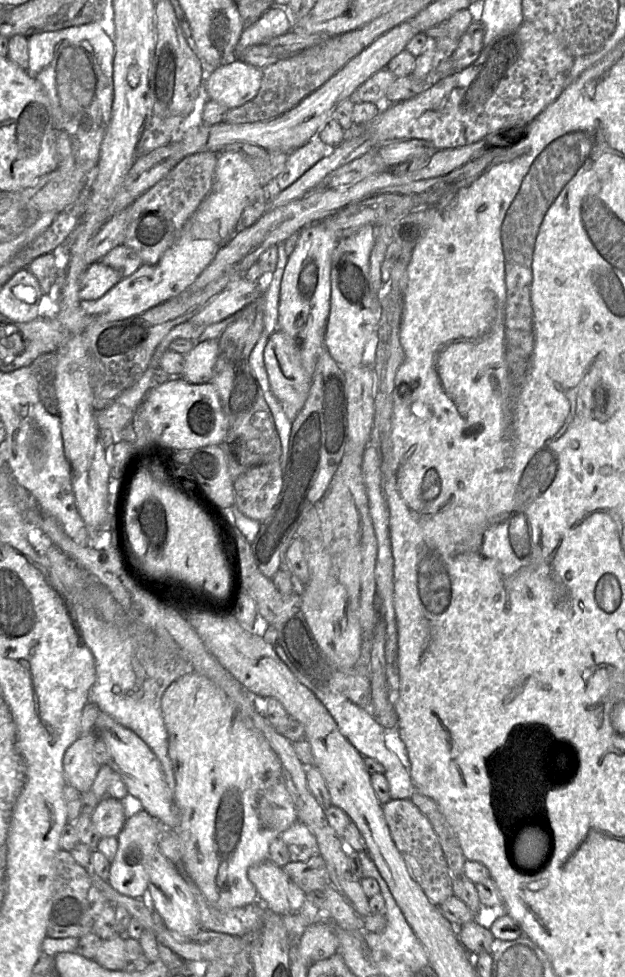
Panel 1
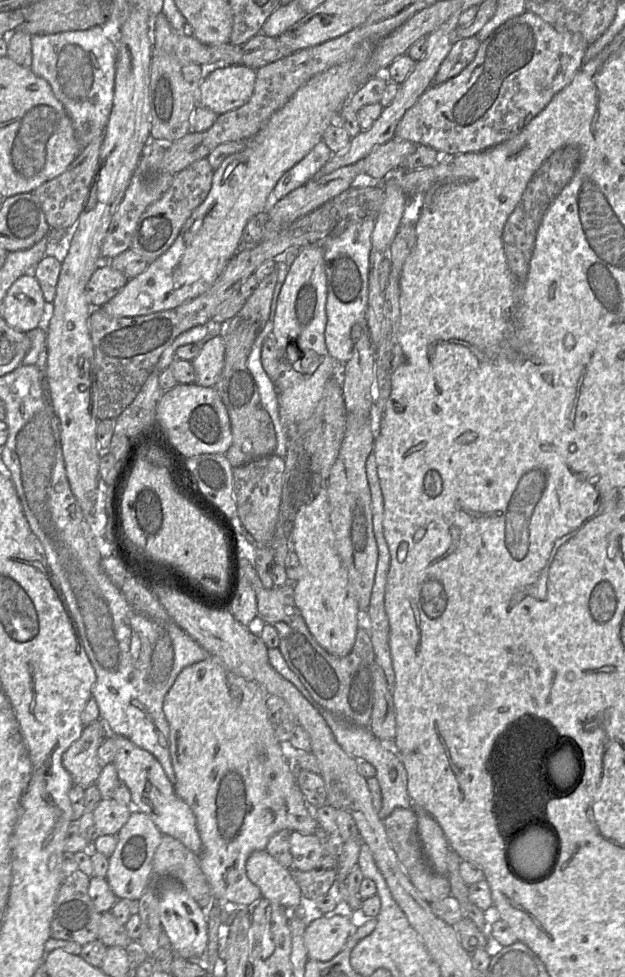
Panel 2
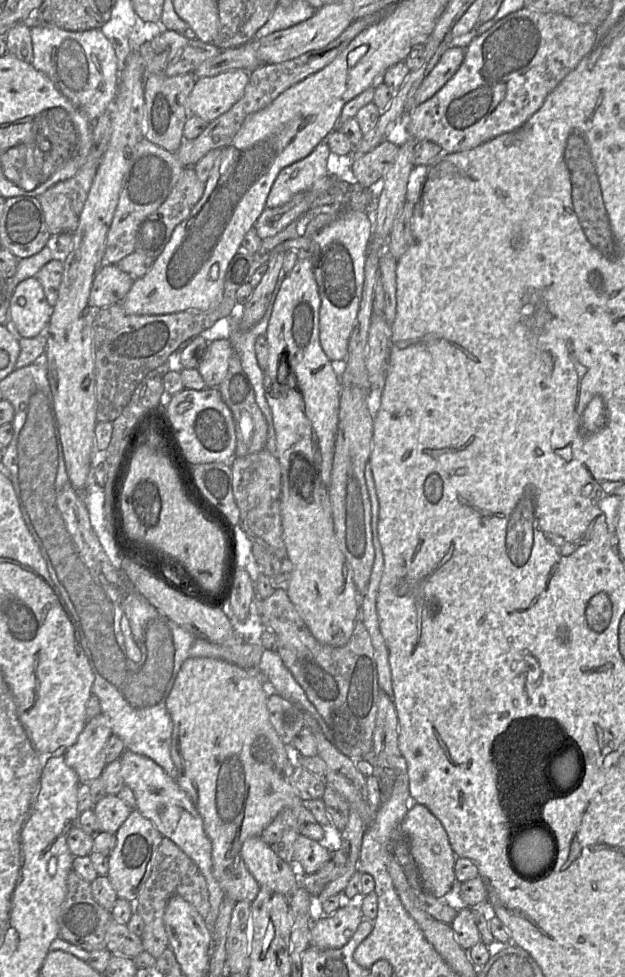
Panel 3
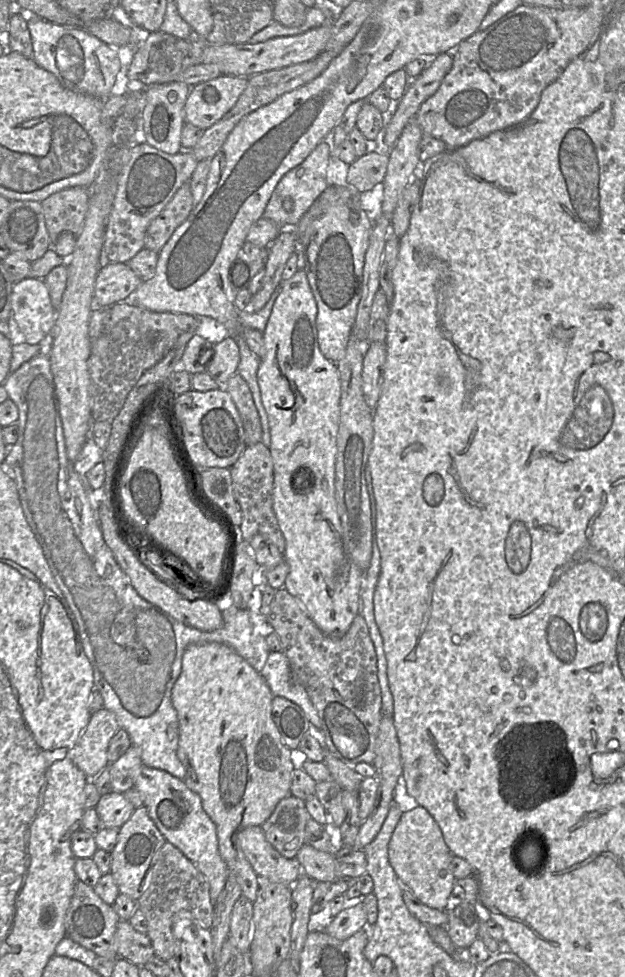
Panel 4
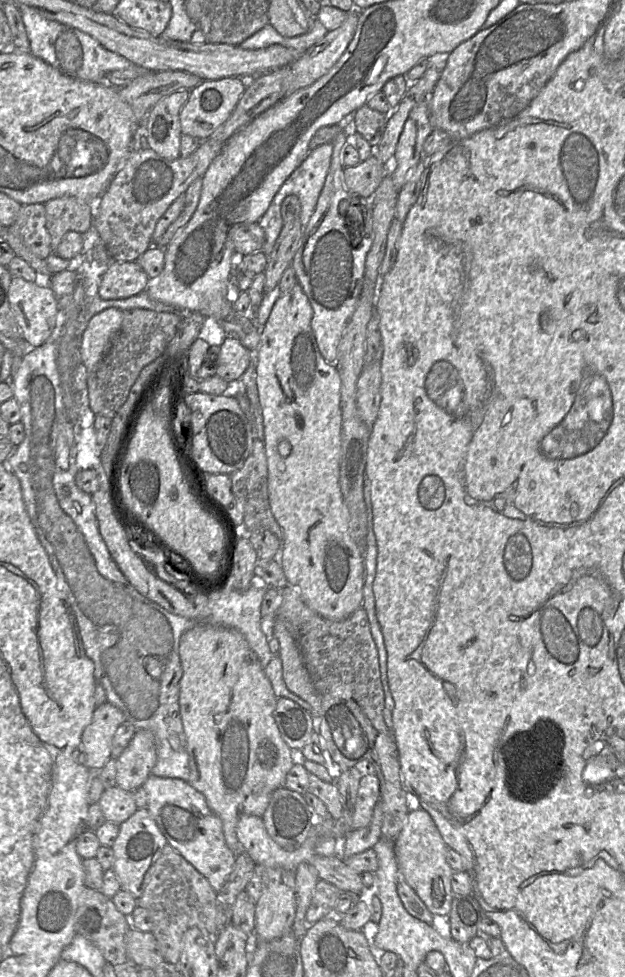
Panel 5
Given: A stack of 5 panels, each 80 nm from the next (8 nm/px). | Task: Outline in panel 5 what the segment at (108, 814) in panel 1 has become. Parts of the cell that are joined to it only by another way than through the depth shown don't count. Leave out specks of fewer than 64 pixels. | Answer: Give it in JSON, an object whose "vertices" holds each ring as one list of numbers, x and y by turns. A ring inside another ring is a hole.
{"vertices":[[118,786,105,789,98,802,107,822,120,825,138,809,130,791]]}

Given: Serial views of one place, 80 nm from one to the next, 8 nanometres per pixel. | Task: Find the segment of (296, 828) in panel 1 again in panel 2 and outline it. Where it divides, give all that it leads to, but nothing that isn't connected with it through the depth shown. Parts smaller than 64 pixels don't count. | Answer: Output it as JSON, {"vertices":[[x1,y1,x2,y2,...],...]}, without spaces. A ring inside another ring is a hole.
{"vertices":[[292,831,289,840,292,867,298,870,310,871,314,869,325,854,324,841,319,833,304,835]]}

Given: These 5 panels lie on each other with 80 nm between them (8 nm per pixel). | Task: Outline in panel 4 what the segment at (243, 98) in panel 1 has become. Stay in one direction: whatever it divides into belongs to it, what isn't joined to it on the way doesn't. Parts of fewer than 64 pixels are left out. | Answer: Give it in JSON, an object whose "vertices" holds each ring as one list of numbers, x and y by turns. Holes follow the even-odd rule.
{"vertices":[[220,75,195,85,184,107,186,123,208,129,232,109,247,84,246,77]]}

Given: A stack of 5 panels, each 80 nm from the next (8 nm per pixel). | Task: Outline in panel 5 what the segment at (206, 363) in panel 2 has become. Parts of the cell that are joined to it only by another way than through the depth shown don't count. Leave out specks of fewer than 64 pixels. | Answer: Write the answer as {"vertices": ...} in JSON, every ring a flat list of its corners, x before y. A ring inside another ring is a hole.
{"vertices":[[227,337,215,357,216,375,227,382,239,379,253,359,253,353,234,337]]}

